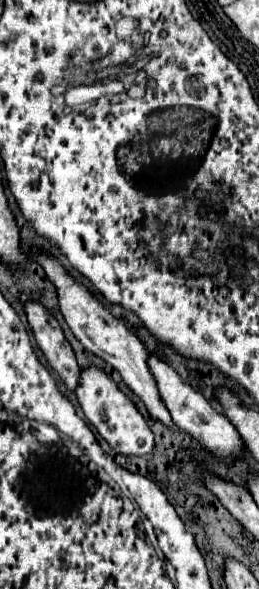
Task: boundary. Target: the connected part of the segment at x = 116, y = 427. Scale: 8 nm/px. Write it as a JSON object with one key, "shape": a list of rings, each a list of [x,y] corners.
{"shape":[[[87,366],[81,368],[79,374],[79,386],[75,390],[77,400],[83,408],[85,418],[97,428],[97,432],[109,442],[109,446],[115,452],[121,454],[147,454],[153,450],[153,432],[147,426],[145,418],[139,414],[135,404],[127,398],[127,394],[121,392],[121,388],[115,384],[115,380],[101,368],[97,366]]]}

